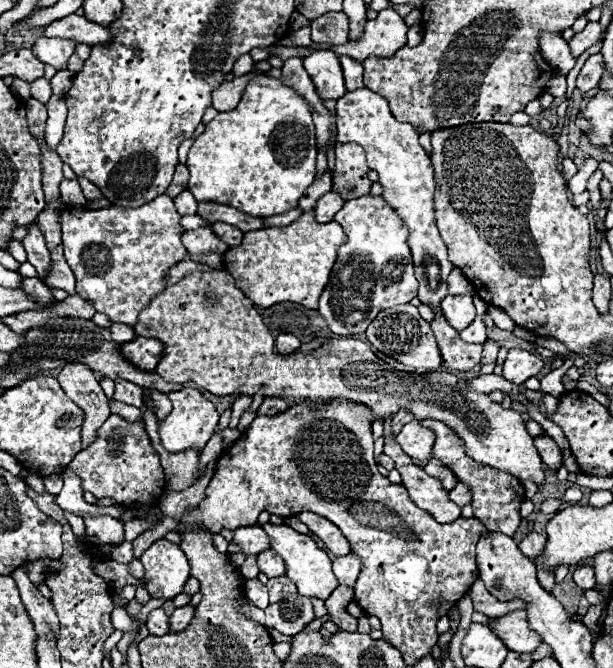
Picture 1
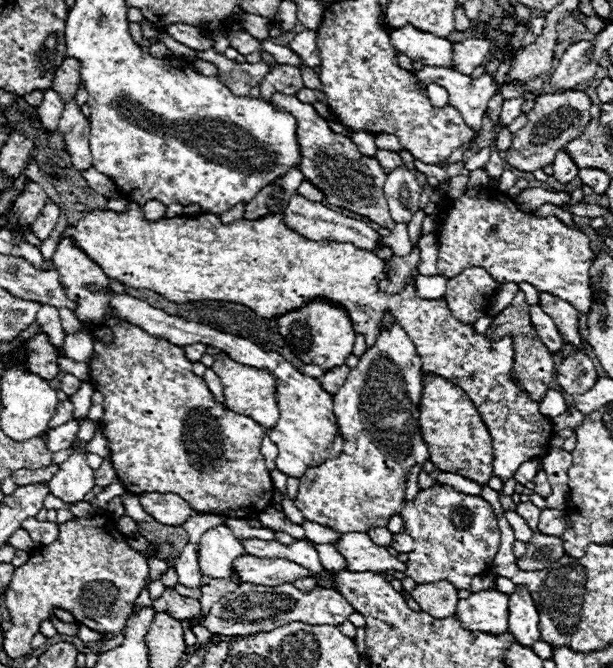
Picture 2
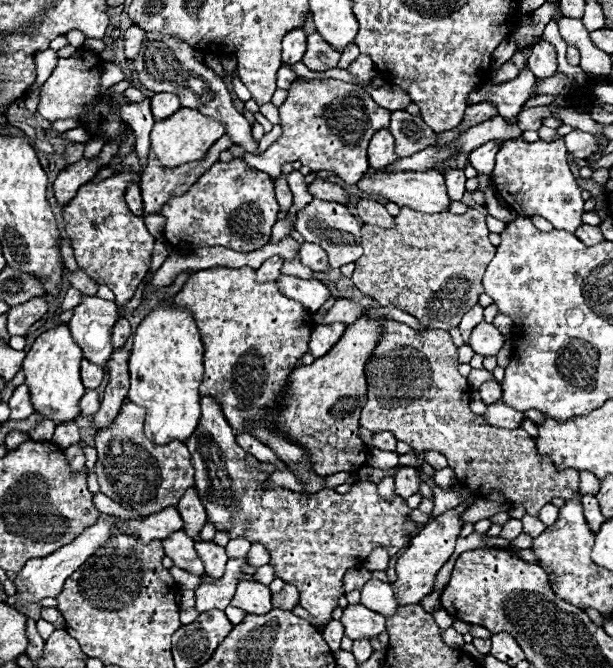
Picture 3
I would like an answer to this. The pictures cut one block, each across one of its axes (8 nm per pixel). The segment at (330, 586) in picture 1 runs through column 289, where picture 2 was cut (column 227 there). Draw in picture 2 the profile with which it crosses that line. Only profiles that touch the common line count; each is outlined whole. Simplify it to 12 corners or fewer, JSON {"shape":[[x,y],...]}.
{"shape":[[224,524],[198,544],[200,570],[210,578],[240,580],[232,560],[242,542]]}

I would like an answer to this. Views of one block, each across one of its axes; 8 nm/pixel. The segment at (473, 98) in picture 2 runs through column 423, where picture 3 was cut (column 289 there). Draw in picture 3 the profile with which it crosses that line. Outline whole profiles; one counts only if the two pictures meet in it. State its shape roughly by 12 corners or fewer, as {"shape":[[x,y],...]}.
{"shape":[[280,66],[278,80],[280,90],[288,90],[296,80],[294,70]]}

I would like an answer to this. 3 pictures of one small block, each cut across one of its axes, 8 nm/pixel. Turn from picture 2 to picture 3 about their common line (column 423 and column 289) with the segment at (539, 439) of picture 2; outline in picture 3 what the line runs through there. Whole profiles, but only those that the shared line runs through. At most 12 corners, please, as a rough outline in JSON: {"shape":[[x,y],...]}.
{"shape":[[250,266],[172,300],[236,434],[308,352],[312,312]]}

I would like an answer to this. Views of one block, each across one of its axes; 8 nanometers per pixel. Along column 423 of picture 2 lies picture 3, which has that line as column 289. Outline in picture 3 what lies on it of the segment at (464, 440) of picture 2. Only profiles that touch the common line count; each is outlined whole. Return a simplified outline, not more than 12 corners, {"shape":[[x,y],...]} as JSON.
{"shape":[[360,316],[290,374],[276,426],[318,476],[358,472],[364,366],[384,318]]}

